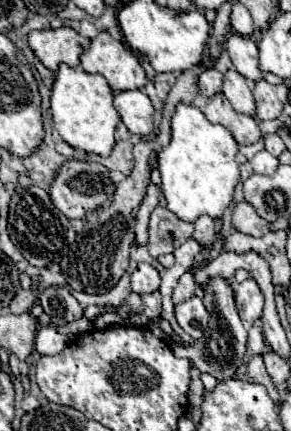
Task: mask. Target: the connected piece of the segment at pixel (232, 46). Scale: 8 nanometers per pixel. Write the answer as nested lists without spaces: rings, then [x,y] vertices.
[[[230,33],[226,37],[226,49],[240,75],[250,81],[262,79],[262,71],[258,69],[258,45],[250,37]]]

